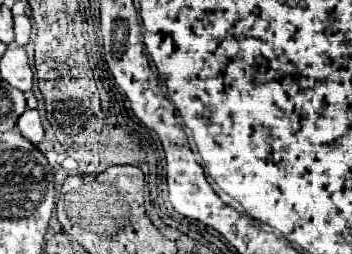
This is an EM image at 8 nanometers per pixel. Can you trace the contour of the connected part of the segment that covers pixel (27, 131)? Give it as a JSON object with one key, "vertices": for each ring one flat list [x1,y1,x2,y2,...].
{"vertices":[[27,109,19,119,17,119,17,127,21,131,21,135,25,139,29,139,31,143,39,143,45,137,45,129,39,117,37,109]]}

